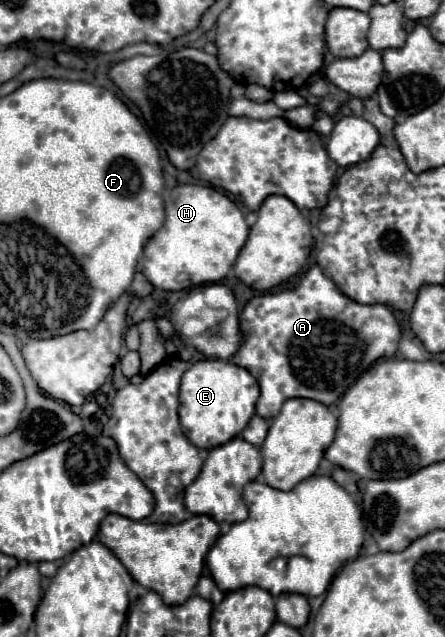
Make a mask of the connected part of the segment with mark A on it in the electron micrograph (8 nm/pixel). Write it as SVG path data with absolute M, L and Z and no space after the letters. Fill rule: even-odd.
M318 265L308 267L294 289L284 289L278 293L264 293L252 297L240 315L242 345L234 353L232 361L248 369L258 385L260 399L256 403L256 413L264 419L272 419L282 409L282 403L292 397L314 399L324 405L336 403L344 391L380 357L394 357L400 341L400 325L386 305L360 305L350 297L342 295L334 281L322 273Z

